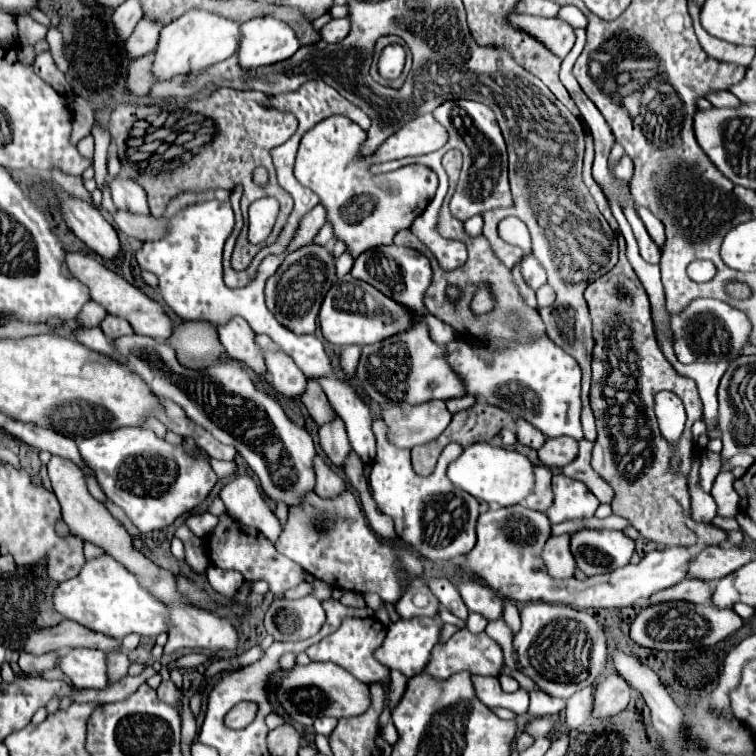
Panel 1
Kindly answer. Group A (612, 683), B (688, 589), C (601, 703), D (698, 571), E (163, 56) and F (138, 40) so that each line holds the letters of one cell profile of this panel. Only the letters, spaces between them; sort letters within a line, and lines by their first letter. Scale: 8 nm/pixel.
A C
B
D
E
F

